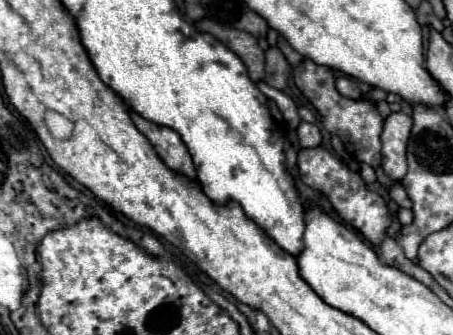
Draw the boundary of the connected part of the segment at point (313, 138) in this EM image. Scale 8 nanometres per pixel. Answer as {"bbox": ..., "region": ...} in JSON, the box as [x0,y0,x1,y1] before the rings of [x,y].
{"bbox":[296,122,322,148],"region":[[[300,122],[300,126],[296,128],[296,136],[298,136],[298,144],[302,148],[314,148],[322,140],[318,126],[316,124],[308,124],[308,122]]]}

